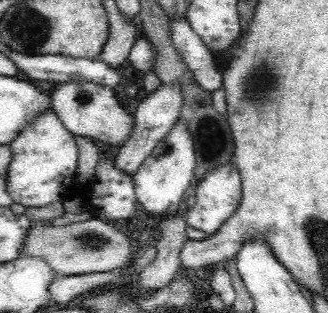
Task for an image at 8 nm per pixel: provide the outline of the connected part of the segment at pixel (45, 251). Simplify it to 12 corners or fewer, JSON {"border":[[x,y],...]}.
{"border":[[98,217],[32,221],[20,257],[58,277],[110,273],[140,241]]}

